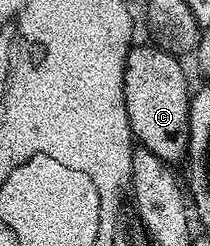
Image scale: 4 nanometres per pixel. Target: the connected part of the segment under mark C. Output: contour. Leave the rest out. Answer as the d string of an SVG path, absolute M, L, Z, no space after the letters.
M155 45L148 47L131 46L124 65L124 105L128 109L128 125L135 140L165 163L178 165L186 158L188 141L190 140L190 100L192 86L186 80L186 71L182 68L183 60L170 55Z

